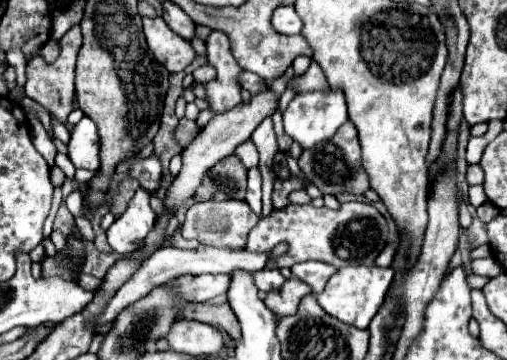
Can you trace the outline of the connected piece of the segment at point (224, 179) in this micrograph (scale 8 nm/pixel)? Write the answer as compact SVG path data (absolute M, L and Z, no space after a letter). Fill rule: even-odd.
M231 155L219 161L213 169L209 169L209 175L205 175L205 179L195 191L195 199L197 201L243 199L245 189L247 189L247 169L235 155Z

